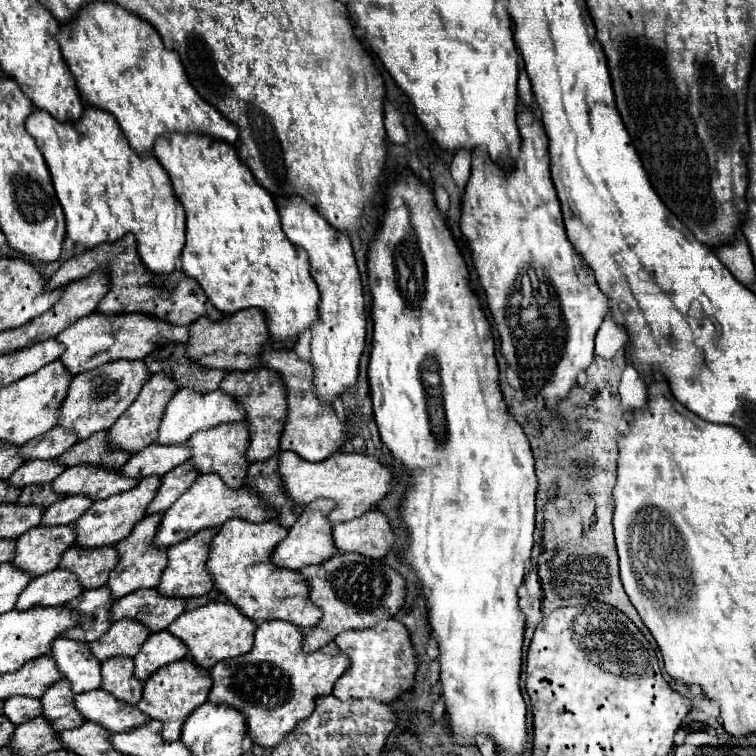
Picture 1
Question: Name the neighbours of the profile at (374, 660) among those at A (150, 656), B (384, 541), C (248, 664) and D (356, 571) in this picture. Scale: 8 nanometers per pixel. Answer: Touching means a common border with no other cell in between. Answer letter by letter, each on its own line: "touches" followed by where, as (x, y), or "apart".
A: apart
B: apart
C: touches (349, 666)
D: touches (362, 629)

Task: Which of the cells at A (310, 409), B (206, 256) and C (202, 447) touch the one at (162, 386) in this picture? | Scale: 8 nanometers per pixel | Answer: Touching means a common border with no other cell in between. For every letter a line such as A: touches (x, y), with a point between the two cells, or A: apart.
A: apart
B: apart
C: apart

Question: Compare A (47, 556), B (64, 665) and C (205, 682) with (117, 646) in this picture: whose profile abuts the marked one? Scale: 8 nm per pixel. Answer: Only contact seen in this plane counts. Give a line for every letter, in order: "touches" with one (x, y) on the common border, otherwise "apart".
A: apart
B: touches (93, 654)
C: apart

